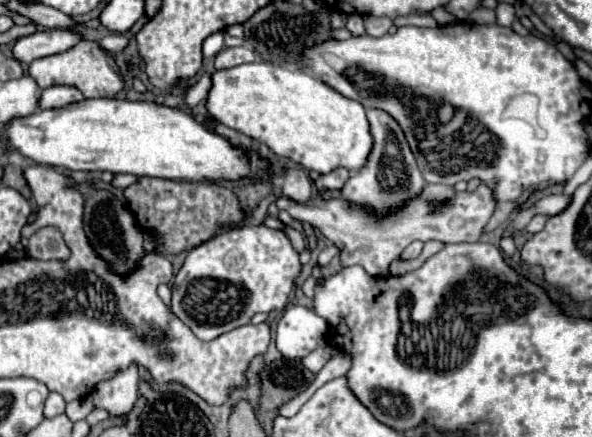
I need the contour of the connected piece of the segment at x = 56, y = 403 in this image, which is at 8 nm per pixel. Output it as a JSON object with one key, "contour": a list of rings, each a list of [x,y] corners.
{"contour":[[[49,393],[45,401],[45,417],[53,417],[53,411],[65,411],[65,401],[57,393]]]}

